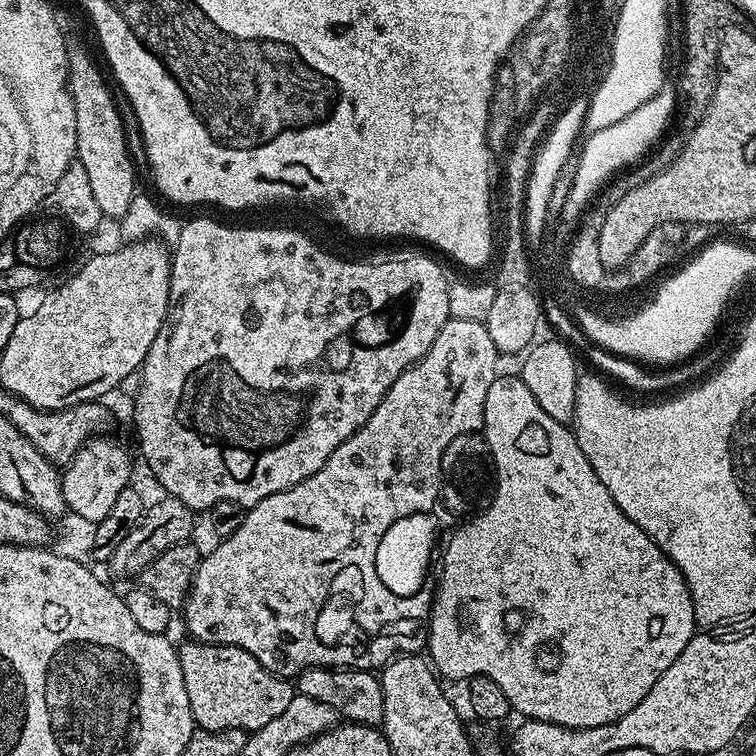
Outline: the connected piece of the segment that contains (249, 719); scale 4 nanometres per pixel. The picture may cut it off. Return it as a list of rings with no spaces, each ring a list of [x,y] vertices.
[[[181,643],[178,651],[182,682],[186,682],[186,695],[190,698],[190,710],[197,729],[221,732],[240,728],[251,734],[267,726],[290,706],[293,685],[285,677],[267,672],[254,654],[233,644],[187,643]]]

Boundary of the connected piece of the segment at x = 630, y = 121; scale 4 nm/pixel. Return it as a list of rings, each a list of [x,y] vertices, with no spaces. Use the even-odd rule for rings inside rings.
[[[663,86],[644,105],[638,106],[632,114],[626,115],[620,122],[615,122],[612,126],[591,133],[584,144],[584,149],[580,152],[580,161],[576,164],[576,173],[572,176],[572,185],[568,188],[568,193],[564,196],[564,205],[558,208],[558,216],[568,216],[568,224],[581,223],[584,211],[588,208],[588,203],[596,196],[596,191],[603,189],[613,178],[621,175],[625,170],[631,169],[633,164],[639,164],[653,148],[657,147],[665,139],[669,131],[668,123],[672,120],[672,115],[676,112],[676,100],[678,104],[678,92],[675,87]]]

